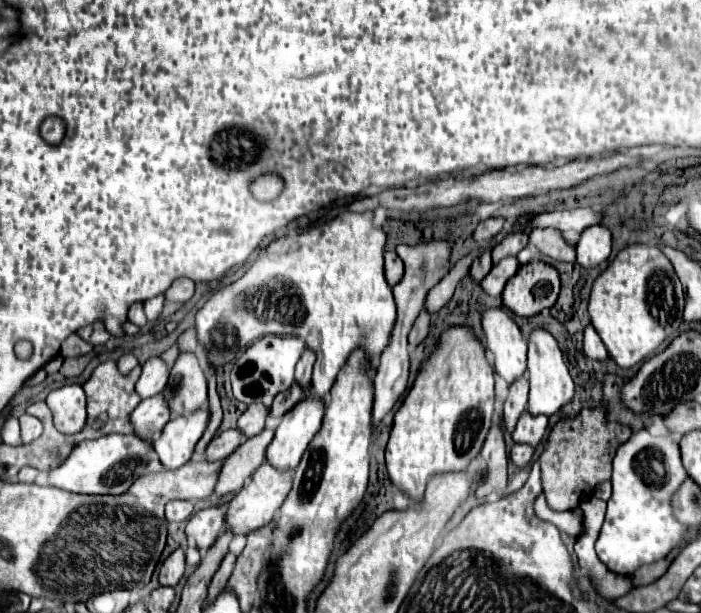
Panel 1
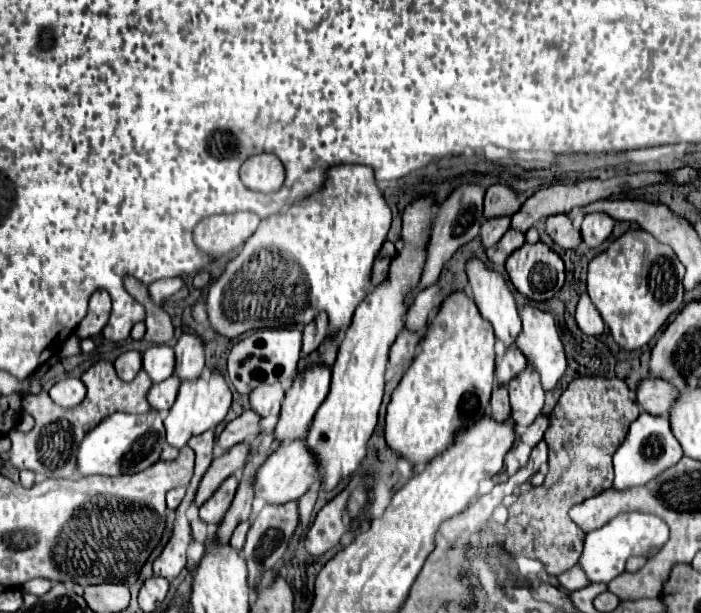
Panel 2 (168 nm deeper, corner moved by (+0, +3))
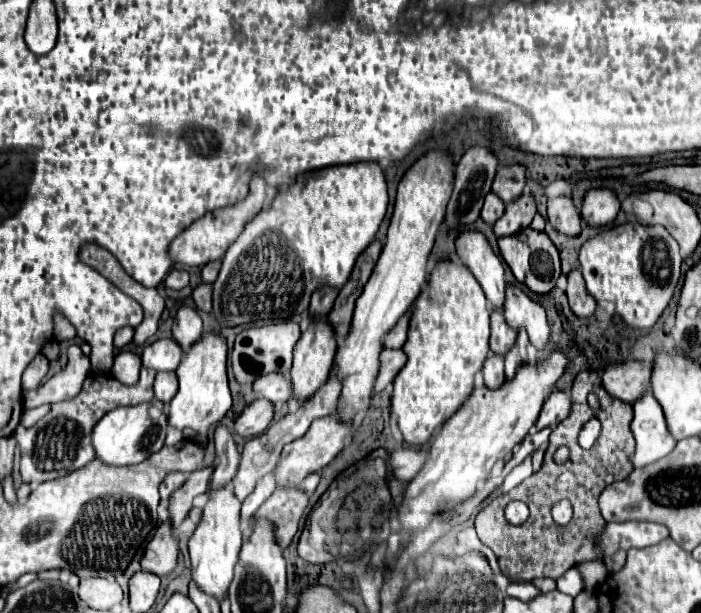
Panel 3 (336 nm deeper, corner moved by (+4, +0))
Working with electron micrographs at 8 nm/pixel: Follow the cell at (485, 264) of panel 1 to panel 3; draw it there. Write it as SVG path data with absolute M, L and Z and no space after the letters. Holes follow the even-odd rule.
M488 193L484 207L482 207L482 219L488 225L494 225L502 215L504 215L504 203L494 193Z

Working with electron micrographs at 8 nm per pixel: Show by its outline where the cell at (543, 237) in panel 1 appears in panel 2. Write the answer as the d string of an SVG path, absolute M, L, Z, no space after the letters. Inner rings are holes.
M554 214L546 220L546 232L552 236L554 242L558 242L562 248L576 248L582 238L580 232L572 226L572 220L568 214Z

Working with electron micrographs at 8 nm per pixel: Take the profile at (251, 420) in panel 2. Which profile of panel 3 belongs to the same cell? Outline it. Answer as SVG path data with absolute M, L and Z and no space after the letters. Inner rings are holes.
M256 399L236 419L234 433L238 437L252 439L252 437L256 437L268 429L272 417L274 417L274 407L270 403L266 403L266 399Z

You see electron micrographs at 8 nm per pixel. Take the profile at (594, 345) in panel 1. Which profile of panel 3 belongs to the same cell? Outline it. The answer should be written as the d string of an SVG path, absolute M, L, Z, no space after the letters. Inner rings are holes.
M572 271L568 275L568 287L566 287L566 295L568 295L568 303L570 309L574 311L576 317L592 317L594 309L596 309L596 301L588 295L586 287L584 287L584 279L580 275L580 271Z

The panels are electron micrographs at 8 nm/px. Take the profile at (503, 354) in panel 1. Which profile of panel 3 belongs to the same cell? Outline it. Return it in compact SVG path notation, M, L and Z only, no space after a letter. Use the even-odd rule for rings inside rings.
M466 231L456 239L456 253L462 265L468 267L480 283L488 299L488 305L496 311L502 311L506 301L504 267L500 259L494 255L486 237L478 231Z

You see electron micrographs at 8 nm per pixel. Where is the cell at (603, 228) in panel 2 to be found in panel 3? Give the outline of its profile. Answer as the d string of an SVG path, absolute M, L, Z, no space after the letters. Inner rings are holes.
M592 189L586 193L582 203L582 219L588 227L606 227L610 225L620 211L620 201L608 189Z

